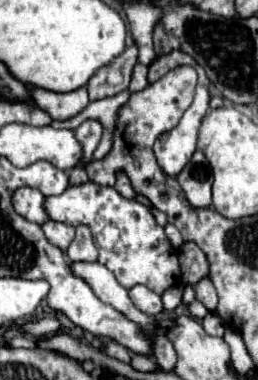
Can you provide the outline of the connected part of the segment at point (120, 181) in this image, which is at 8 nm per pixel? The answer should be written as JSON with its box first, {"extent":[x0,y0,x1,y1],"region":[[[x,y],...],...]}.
{"extent":[114,172,136,198],"region":[[[122,172],[116,174],[116,184],[114,184],[114,188],[116,188],[124,198],[134,198],[134,196],[136,196],[136,192],[132,190],[132,184],[130,184],[128,176],[122,174]]]}

